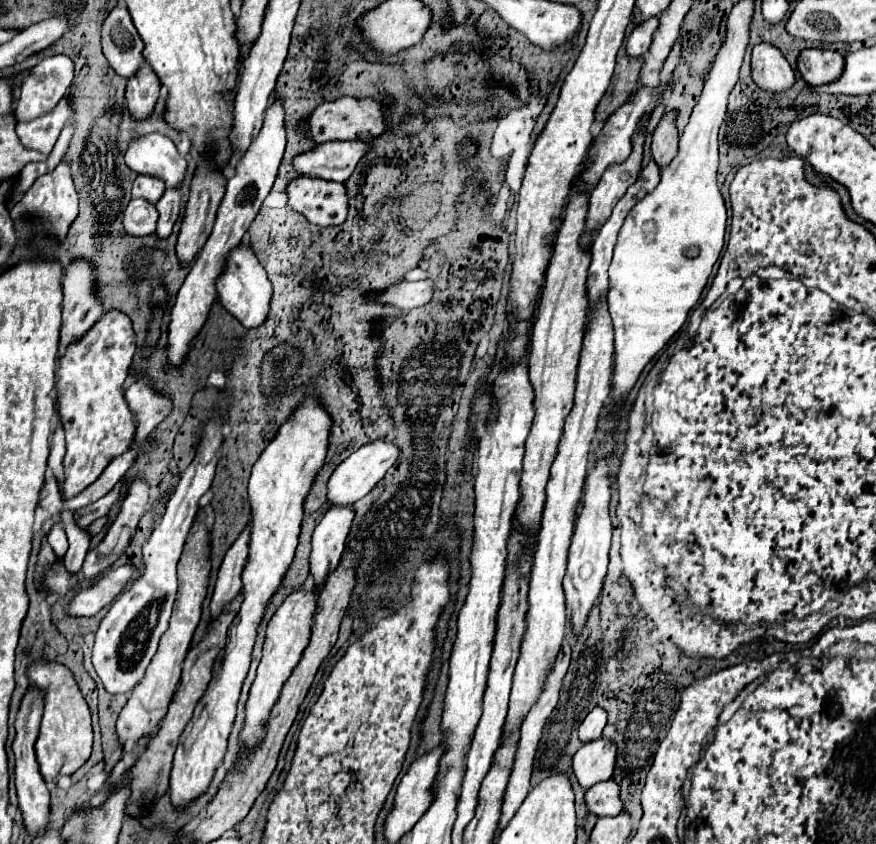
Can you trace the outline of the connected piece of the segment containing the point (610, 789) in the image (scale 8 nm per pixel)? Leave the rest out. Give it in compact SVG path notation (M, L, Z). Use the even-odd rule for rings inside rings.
M613 779L603 781L587 789L585 793L587 809L597 817L611 817L623 811L623 803L619 799L619 787Z

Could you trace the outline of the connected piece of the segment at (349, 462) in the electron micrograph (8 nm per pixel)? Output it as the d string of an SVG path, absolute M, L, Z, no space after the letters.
M377 439L373 443L367 443L363 445L361 449L357 449L355 453L351 453L335 471L333 475L329 477L329 483L327 483L327 501L331 505L353 505L355 501L359 501L361 497L365 497L375 485L377 481L383 479L383 475L387 473L387 469L395 463L397 459L397 453L399 449L395 447L395 443L391 439Z

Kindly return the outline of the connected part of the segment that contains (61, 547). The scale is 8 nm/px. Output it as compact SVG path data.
M61 521L51 528L46 536L46 540L52 547L57 558L65 556L68 549L68 540Z

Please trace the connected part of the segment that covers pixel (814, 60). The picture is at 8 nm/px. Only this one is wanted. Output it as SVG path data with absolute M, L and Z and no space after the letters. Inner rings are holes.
M805 49L799 55L799 71L809 85L833 83L843 75L843 57L831 49Z

